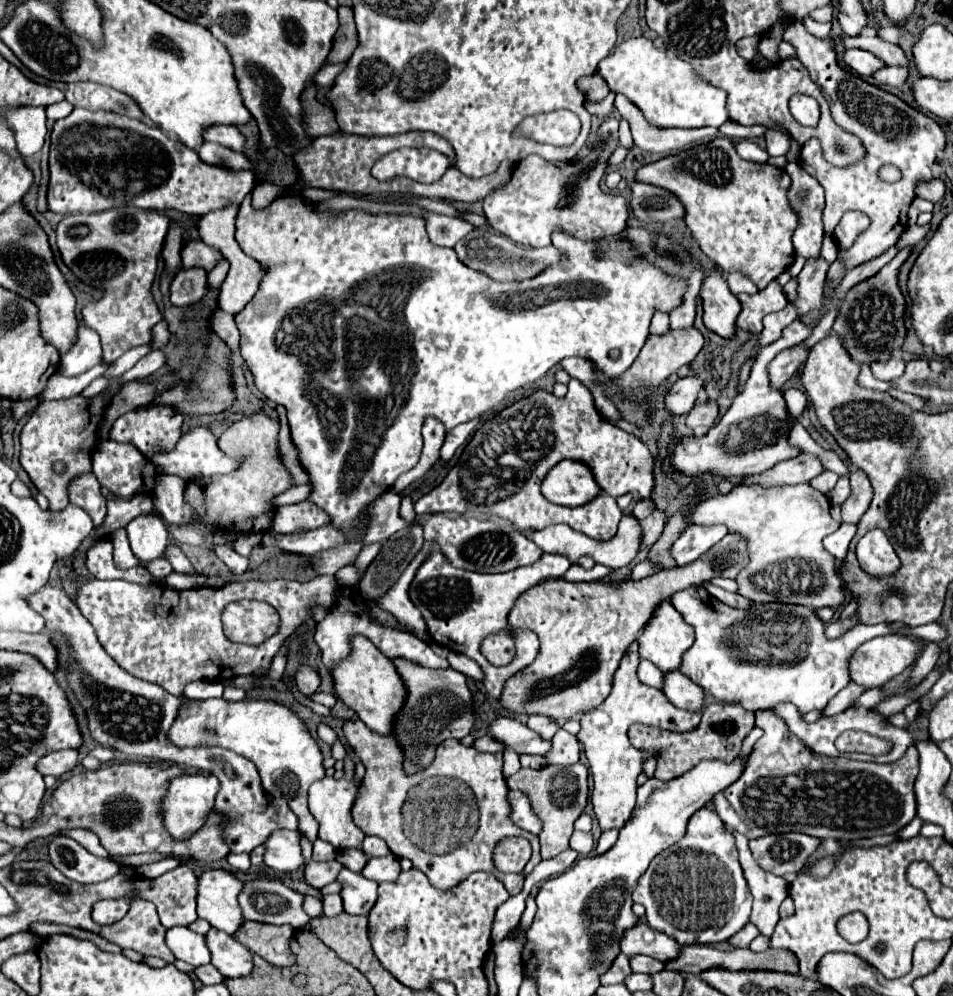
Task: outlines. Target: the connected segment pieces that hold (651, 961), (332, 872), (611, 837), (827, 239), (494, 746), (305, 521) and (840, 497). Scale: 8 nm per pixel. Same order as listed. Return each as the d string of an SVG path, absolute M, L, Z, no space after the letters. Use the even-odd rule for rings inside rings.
M630 956L630 968L632 968L632 972L654 974L654 972L660 972L664 968L664 964L650 956Z
M332 860L332 862L306 862L306 868L304 868L304 882L310 884L312 888L324 888L326 884L334 882L336 880L336 872L340 872L342 864Z
M606 830L606 832L602 832L602 836L600 836L594 852L596 852L596 854L608 852L608 848L610 848L612 844L616 844L616 840L618 840L618 830Z
M824 236L821 248L821 256L827 262L834 262L837 259L837 245L831 236Z
M488 735L477 738L472 746L478 751L490 753L503 752L506 749L503 744L500 744L500 742L496 742L494 738Z
M304 500L298 504L282 506L276 512L276 522L272 524L270 532L296 532L296 530L316 530L322 526L328 526L328 520L332 520L326 512L320 512L322 508L316 508L314 502Z
M841 476L835 487L828 494L828 498L830 498L832 504L842 504L848 498L848 492L850 492L849 477Z

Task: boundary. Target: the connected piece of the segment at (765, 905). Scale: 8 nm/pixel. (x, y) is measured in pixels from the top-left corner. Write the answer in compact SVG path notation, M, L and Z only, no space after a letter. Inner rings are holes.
M734 832L736 836L736 848L740 854L740 864L744 870L744 878L748 882L748 888L754 896L752 916L750 922L758 926L758 930L766 936L770 936L778 924L778 908L782 900L788 896L788 882L772 872L766 872L756 864L752 858L752 852L748 848L748 838Z

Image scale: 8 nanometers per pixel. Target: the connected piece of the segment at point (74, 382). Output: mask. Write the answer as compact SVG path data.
M98 364L98 366L94 366L92 370L88 370L88 372L84 372L84 374L78 374L78 376L72 376L72 378L54 374L52 380L48 380L48 386L46 386L42 398L44 398L44 400L62 400L62 398L68 398L68 396L76 396L76 394L80 394L94 378L102 376L106 370L108 370L108 364Z

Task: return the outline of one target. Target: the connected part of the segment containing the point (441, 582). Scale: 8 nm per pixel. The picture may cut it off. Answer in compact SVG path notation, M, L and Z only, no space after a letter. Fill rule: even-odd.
M434 548L430 552L430 556L424 560L424 564L418 568L408 594L410 594L410 600L414 602L414 606L420 610L422 618L426 620L430 638L454 652L460 652L460 654L466 654L468 658L472 658L484 672L482 684L484 684L488 696L498 698L500 686L504 684L504 680L508 676L512 676L512 672L518 672L520 668L528 666L536 658L539 651L539 640L536 634L530 630L513 631L516 656L507 666L494 666L480 652L484 638L490 634L504 632L508 628L506 616L522 592L532 588L542 578L562 576L570 566L572 566L572 562L566 556L544 552L540 556L540 560L536 560L530 566L522 566L522 568L516 568L516 570L510 570L504 574L478 574L478 572L466 572L466 570L452 568L444 560L442 552L438 548Z

